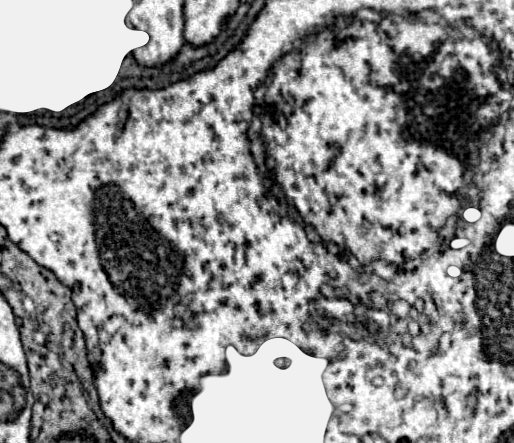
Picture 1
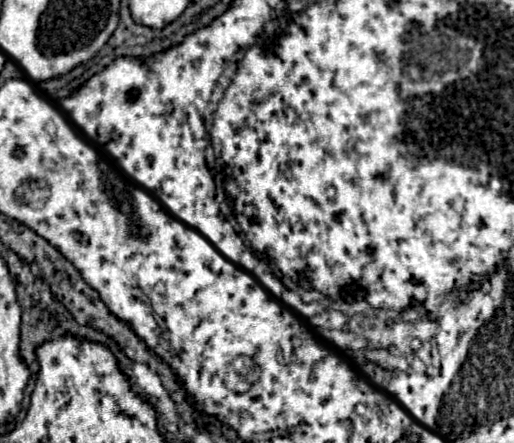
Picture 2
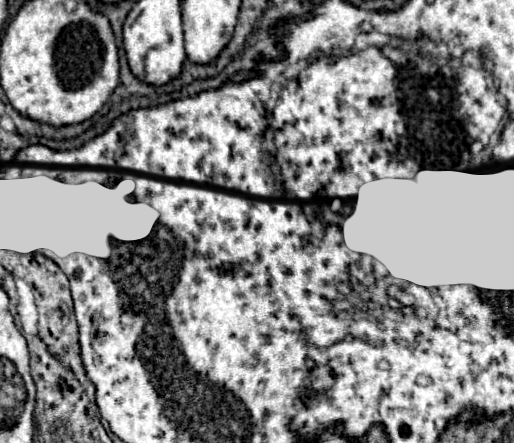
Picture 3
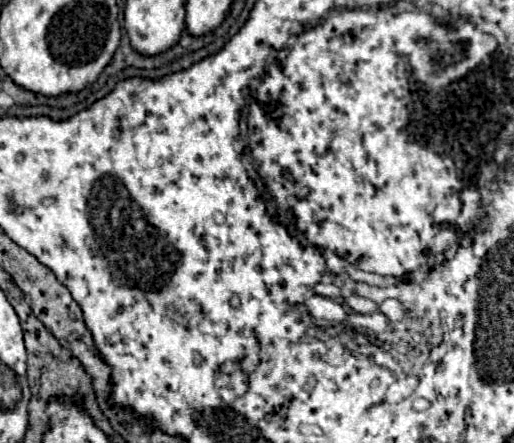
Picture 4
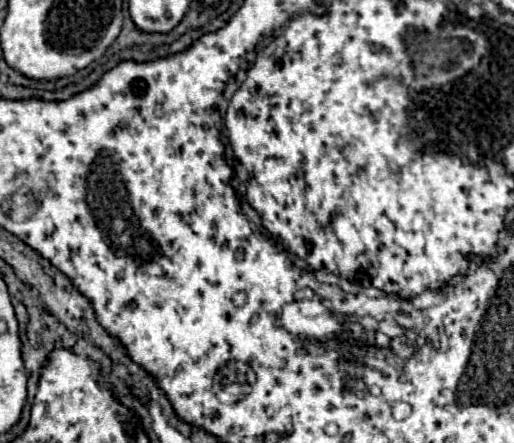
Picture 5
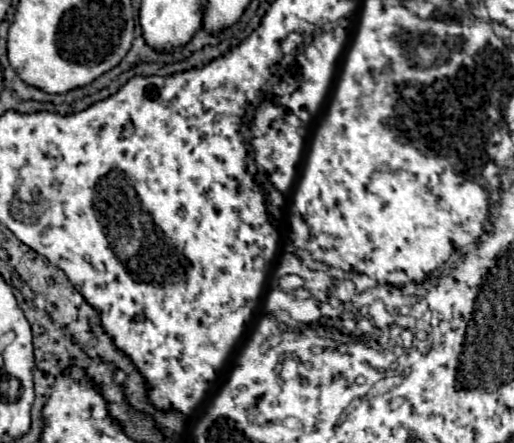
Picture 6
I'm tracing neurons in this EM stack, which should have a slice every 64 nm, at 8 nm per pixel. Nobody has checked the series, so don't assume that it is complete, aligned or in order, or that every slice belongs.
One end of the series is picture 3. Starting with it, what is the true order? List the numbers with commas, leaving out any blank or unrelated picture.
3, 1, 4, 6, 5, 2

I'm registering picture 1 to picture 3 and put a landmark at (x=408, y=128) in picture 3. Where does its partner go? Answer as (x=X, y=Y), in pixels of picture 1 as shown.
(x=408, y=111)

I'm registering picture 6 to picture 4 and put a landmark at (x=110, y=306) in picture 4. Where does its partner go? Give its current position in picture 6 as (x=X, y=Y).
(x=125, y=313)

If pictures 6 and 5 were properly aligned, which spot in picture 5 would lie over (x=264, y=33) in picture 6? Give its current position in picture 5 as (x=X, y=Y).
(x=246, y=25)

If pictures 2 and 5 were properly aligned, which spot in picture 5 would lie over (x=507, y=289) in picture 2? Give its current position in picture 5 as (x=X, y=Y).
(x=510, y=285)

